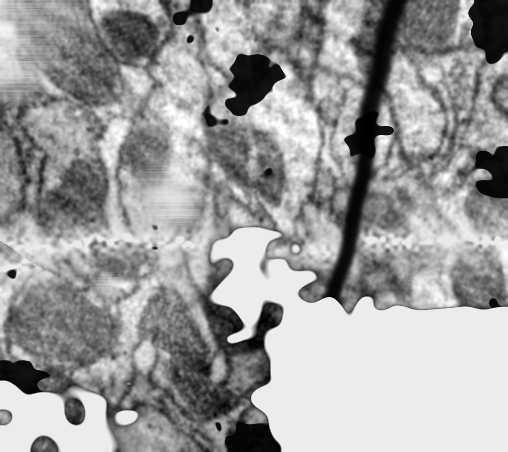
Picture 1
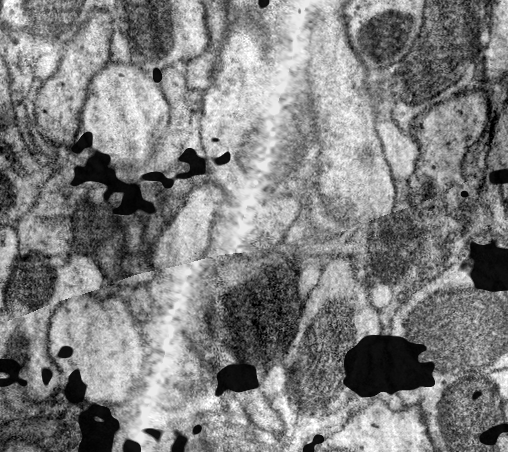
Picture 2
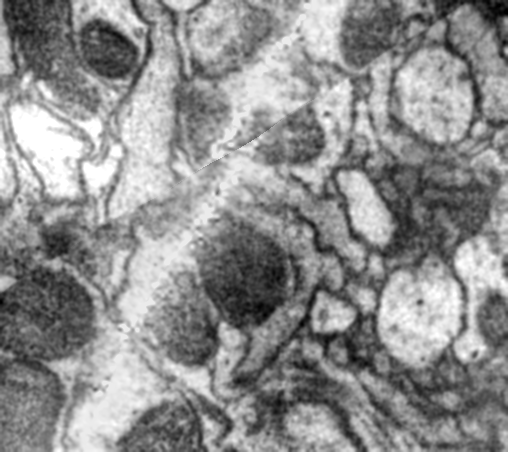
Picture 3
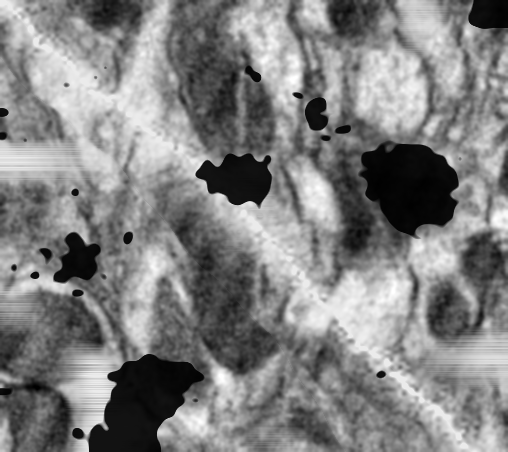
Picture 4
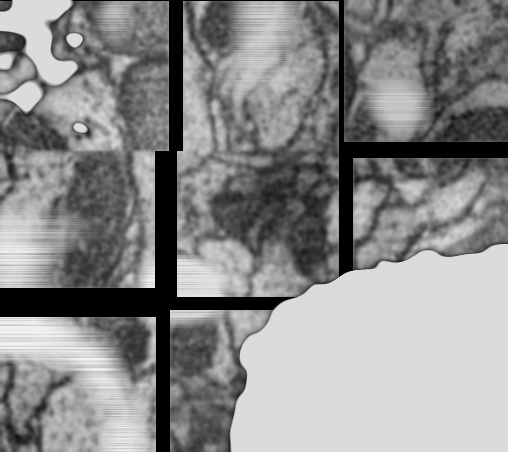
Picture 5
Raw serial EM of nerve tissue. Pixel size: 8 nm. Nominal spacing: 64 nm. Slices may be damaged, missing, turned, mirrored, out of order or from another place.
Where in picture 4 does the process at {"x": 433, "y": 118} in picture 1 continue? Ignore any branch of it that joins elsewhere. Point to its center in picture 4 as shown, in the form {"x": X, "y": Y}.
{"x": 424, "y": 25}

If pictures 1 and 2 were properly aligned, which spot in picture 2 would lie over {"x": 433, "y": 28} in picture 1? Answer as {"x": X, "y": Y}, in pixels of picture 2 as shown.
{"x": 43, "y": 25}

